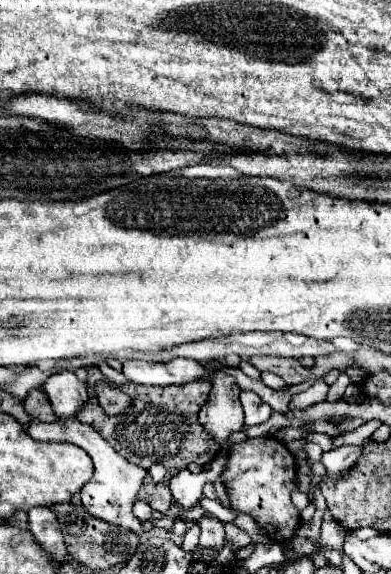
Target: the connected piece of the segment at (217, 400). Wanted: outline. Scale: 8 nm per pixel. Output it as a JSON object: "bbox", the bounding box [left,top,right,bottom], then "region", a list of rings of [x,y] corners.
{"bbox":[200,369,242,451],"region":[[[220,369],[214,373],[214,379],[210,379],[210,383],[212,391],[200,411],[200,423],[226,451],[226,435],[242,427],[242,405],[238,401],[240,387],[232,375],[226,375]]]}

